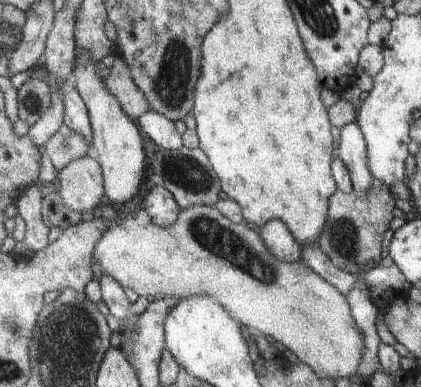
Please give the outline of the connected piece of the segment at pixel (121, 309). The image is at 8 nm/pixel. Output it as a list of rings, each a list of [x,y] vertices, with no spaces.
[[[105,272],[98,276],[98,281],[101,286],[102,300],[109,309],[109,314],[121,323],[129,316],[140,316],[151,302],[150,298],[139,297],[132,304],[125,295],[121,284],[117,284],[113,278],[105,276]]]

